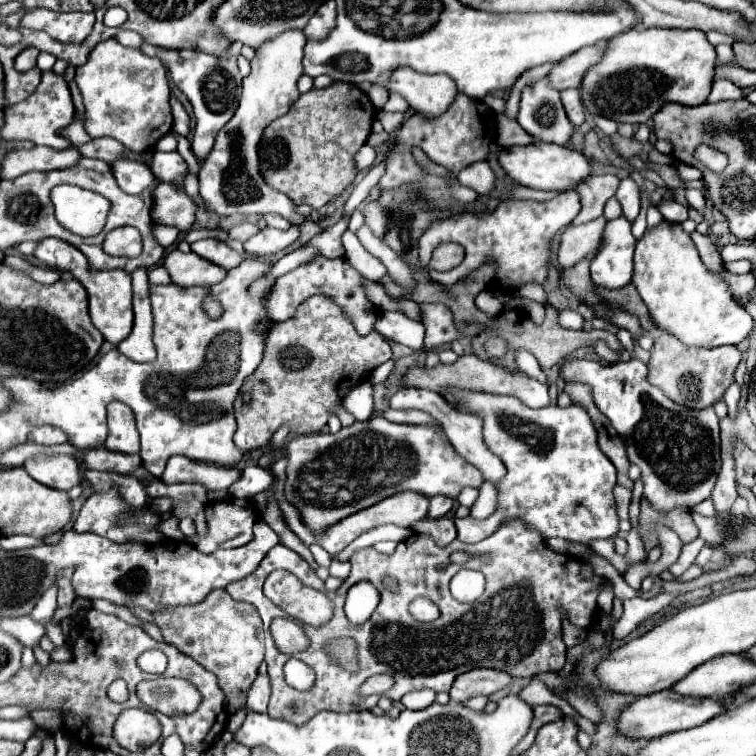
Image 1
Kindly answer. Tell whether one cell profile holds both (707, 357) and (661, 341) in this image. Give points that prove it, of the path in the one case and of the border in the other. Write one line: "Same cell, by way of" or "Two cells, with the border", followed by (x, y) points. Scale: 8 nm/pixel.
Same cell, by way of (684, 354)

